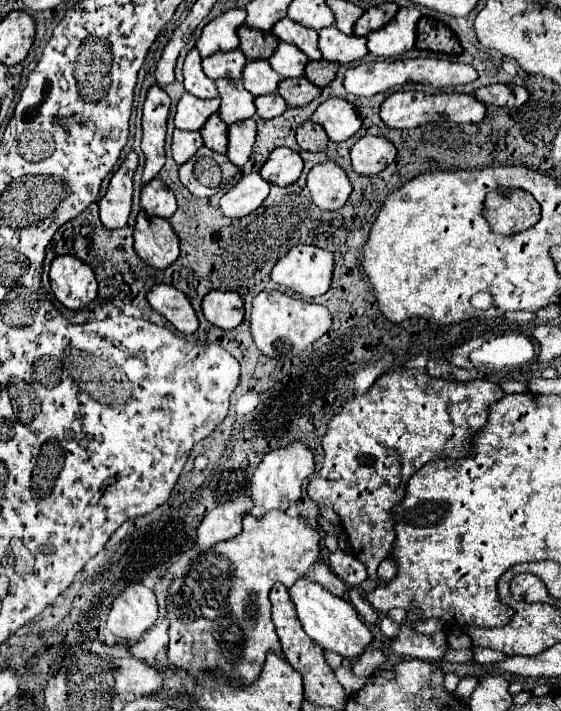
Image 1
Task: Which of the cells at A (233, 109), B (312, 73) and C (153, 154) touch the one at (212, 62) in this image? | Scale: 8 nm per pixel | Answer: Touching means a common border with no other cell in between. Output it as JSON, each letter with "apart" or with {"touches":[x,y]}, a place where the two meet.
{"A":{"touches":[229,78]},"B":"apart","C":"apart"}

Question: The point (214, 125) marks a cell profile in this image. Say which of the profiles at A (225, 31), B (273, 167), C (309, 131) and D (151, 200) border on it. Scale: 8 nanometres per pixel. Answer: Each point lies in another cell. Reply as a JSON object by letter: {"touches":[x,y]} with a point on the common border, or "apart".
{"A":"apart","B":"apart","C":"apart","D":"apart"}

